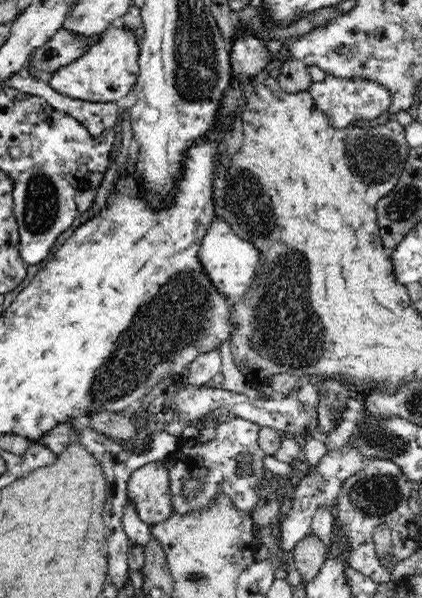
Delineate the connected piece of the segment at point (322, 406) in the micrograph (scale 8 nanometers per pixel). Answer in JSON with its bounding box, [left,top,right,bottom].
[318,379,359,434]

